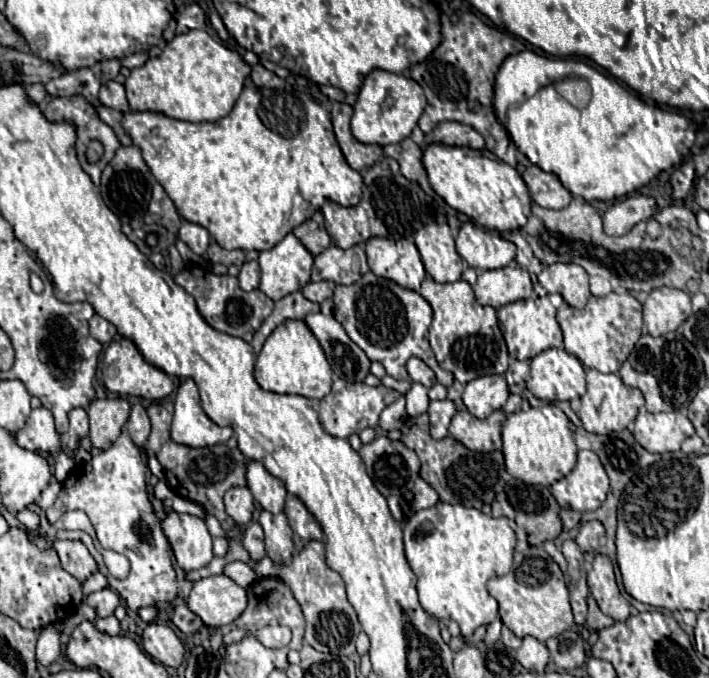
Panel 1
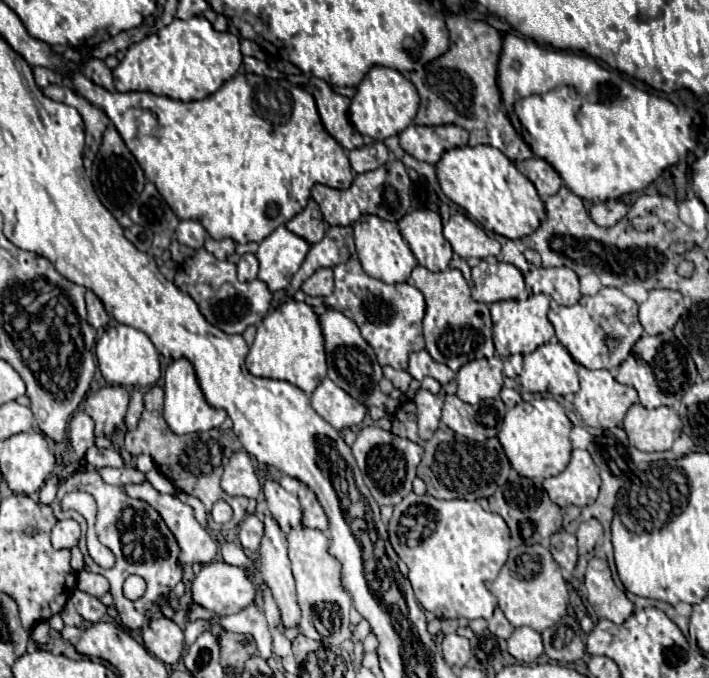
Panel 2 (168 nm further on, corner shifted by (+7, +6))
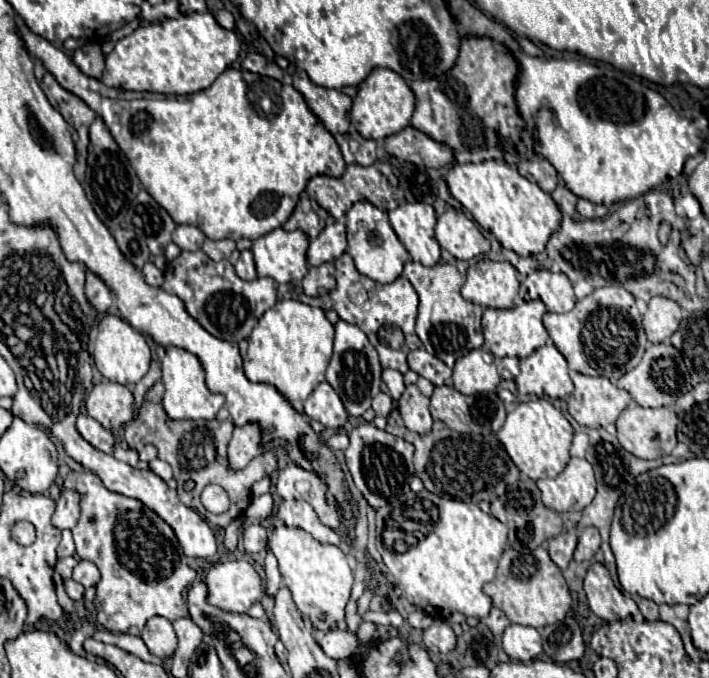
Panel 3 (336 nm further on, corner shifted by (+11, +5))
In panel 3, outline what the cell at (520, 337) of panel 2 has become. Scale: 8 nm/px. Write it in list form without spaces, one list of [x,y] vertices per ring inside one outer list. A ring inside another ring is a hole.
[[[540,299],[526,301],[520,307],[512,309],[486,309],[482,315],[482,329],[484,329],[484,347],[496,355],[496,357],[528,357],[538,347],[542,347],[548,341],[548,333],[542,325],[542,315],[546,313],[546,307]]]

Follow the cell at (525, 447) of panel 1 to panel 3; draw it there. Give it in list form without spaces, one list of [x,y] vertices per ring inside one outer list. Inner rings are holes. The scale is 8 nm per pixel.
[[[536,399],[528,403],[520,403],[512,413],[506,415],[504,425],[496,433],[500,443],[504,445],[506,453],[514,461],[514,465],[520,469],[520,473],[528,475],[530,479],[542,479],[542,477],[554,477],[564,471],[570,455],[570,443],[572,443],[572,425],[562,415],[560,409],[556,409],[546,399]]]

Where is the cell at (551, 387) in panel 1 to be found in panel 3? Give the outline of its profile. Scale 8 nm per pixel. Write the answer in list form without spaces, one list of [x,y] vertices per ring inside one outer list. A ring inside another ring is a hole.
[[[548,335],[548,343],[530,357],[520,359],[520,375],[516,377],[520,395],[538,395],[550,399],[566,399],[574,391],[568,363]]]

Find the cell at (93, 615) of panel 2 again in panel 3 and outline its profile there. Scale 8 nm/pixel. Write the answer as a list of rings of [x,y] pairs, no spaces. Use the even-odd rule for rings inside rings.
[[[68,579],[68,581],[64,583],[64,587],[66,587],[66,593],[68,593],[70,599],[74,599],[74,601],[82,601],[82,599],[84,599],[84,587],[82,587],[80,583]]]

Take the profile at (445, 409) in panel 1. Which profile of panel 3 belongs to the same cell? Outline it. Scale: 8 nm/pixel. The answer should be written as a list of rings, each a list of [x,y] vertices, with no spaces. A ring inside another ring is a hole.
[[[408,385],[404,395],[398,401],[402,419],[410,431],[416,431],[420,435],[426,435],[432,429],[432,417],[430,417],[430,399],[420,393],[416,385]]]

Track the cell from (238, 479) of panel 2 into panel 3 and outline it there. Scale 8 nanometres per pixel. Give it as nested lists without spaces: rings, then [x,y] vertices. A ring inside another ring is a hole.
[[[248,423],[244,427],[236,427],[234,437],[228,445],[228,463],[234,471],[240,471],[262,451],[266,451],[266,447],[260,443],[260,427],[258,425]]]

